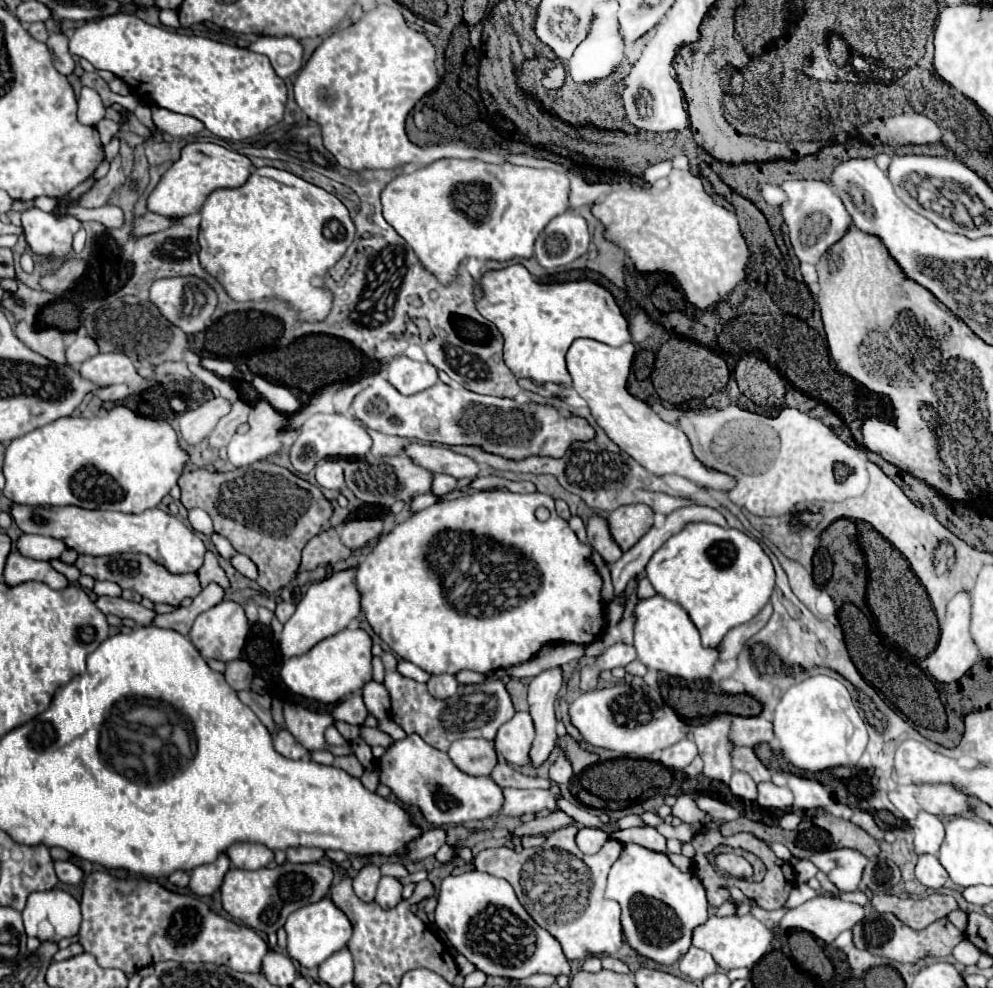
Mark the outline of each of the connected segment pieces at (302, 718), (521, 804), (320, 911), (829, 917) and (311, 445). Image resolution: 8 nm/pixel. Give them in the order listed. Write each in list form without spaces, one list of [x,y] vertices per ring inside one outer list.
[[[285,703],[283,709],[285,715],[285,727],[287,731],[307,749],[307,751],[319,751],[329,749],[333,755],[345,755],[351,753],[345,747],[329,747],[323,733],[329,725],[333,725],[333,717],[329,713],[313,713],[301,705]]]
[[[555,783],[549,789],[503,789],[503,793],[505,805],[501,809],[501,815],[507,817],[529,815],[543,809],[555,811],[557,799],[561,797],[561,791]]]
[[[327,895],[317,903],[309,903],[293,911],[285,923],[285,931],[289,955],[307,969],[319,967],[319,963],[323,963],[329,955],[347,947],[347,941],[351,939],[349,919],[345,917],[345,913],[341,913],[341,909],[337,909],[337,905]]]
[[[817,895],[811,901],[791,909],[783,919],[785,929],[803,929],[825,943],[831,943],[839,933],[851,929],[865,917],[865,909],[857,903],[839,897]]]
[[[315,413],[299,427],[299,437],[289,451],[289,459],[297,473],[309,473],[321,459],[363,457],[363,455],[367,455],[369,449],[371,449],[371,437],[363,429],[363,425],[359,421],[355,421],[353,417],[343,415],[343,413],[331,413],[331,415]]]

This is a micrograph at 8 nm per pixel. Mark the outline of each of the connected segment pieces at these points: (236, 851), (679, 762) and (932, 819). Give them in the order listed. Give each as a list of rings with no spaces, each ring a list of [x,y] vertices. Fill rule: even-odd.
[[[233,843],[227,855],[237,869],[261,869],[273,859],[273,851],[261,843]]]
[[[683,739],[661,753],[661,763],[669,769],[685,769],[697,757],[697,745],[691,739]]]
[[[919,813],[913,825],[915,833],[915,851],[937,855],[945,837],[945,825],[937,815]]]

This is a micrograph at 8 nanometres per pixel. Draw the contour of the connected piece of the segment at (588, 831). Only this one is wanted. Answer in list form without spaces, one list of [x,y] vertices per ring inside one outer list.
[[[581,827],[577,831],[577,847],[583,853],[597,853],[597,849],[601,849],[601,845],[609,839],[609,833],[601,831],[601,829],[591,829],[591,827]]]

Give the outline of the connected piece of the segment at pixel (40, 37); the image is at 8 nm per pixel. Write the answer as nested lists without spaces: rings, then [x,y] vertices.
[[[31,23],[31,25],[27,27],[27,31],[29,31],[29,35],[31,35],[33,39],[37,39],[37,41],[47,41],[47,37],[49,37],[49,31],[47,31],[45,23]]]

